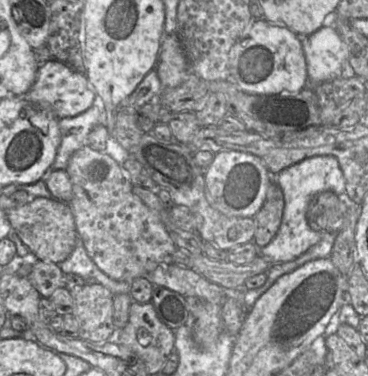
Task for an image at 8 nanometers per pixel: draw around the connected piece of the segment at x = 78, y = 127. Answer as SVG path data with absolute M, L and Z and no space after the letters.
M96 95L93 106L87 111L72 117L58 120L61 135L51 170L65 170L70 157L87 145L90 131L97 125L106 125L106 110L100 96Z

